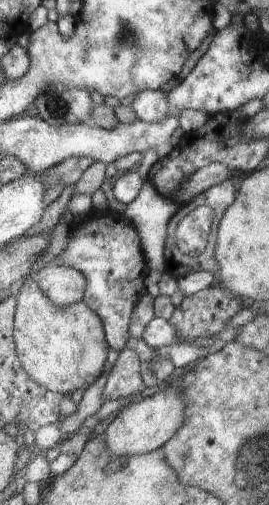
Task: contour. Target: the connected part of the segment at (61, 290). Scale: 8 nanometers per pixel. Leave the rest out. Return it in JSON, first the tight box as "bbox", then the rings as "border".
{"bbox":[35,261,86,305],"border":[[[52,261],[35,273],[42,290],[57,305],[71,305],[85,299],[86,276],[78,269]]]}

